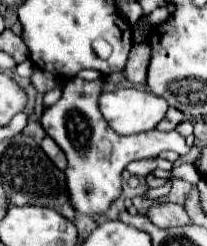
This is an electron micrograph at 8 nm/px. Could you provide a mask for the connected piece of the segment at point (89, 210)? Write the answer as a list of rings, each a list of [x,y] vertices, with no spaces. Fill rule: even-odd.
[[[71,78],[65,88],[63,96],[57,104],[47,108],[41,116],[41,124],[45,132],[57,142],[57,146],[67,156],[67,190],[71,206],[77,214],[99,218],[105,216],[111,204],[121,196],[121,184],[123,184],[123,170],[133,160],[143,160],[151,156],[159,156],[163,150],[173,150],[179,156],[189,154],[189,146],[185,138],[171,130],[171,132],[159,132],[149,130],[141,134],[121,136],[117,134],[101,116],[97,108],[97,98],[101,94],[103,80],[87,82],[81,78]]]

